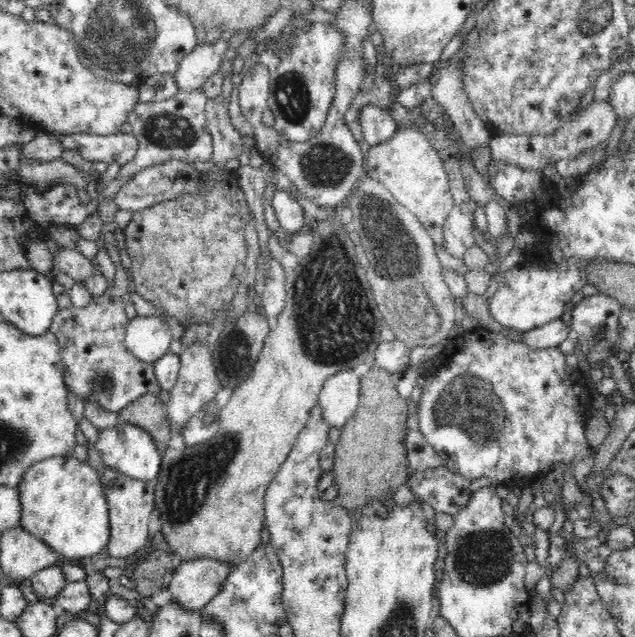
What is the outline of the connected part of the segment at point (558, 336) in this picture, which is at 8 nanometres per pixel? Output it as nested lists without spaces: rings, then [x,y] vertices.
[[[557,318],[543,327],[524,331],[523,335],[516,336],[516,339],[530,348],[540,349],[558,347],[564,340],[572,337],[574,334],[571,327],[568,327],[561,318]]]

